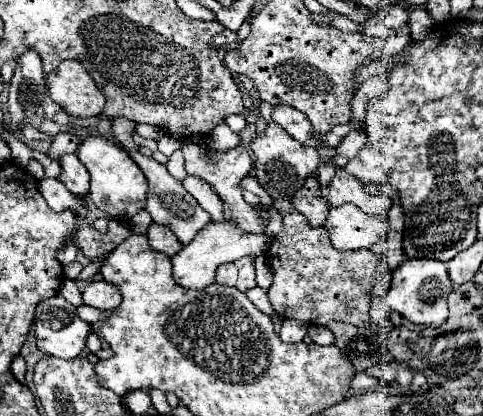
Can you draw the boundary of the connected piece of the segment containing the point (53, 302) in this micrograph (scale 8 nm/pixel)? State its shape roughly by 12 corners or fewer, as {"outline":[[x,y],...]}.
{"outline":[[61,294],[35,308],[37,348],[77,358],[91,326]]}

